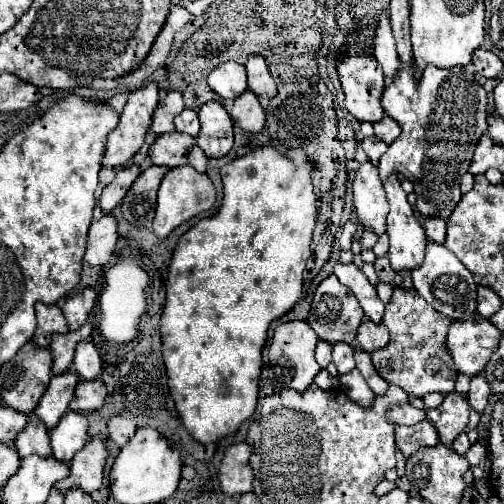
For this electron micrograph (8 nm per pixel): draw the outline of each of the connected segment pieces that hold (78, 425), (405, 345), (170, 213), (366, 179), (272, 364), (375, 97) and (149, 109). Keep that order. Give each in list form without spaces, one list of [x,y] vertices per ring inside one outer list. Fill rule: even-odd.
[[[67,411],[65,417],[57,423],[57,429],[53,429],[51,435],[51,447],[53,447],[53,457],[61,461],[71,461],[73,455],[89,441],[89,421],[81,413]]]
[[[393,289],[393,299],[385,307],[383,325],[389,329],[391,341],[385,349],[373,351],[371,359],[375,369],[387,383],[399,385],[409,395],[417,395],[417,397],[423,397],[425,393],[433,393],[433,391],[451,393],[455,389],[457,371],[445,347],[451,319],[437,313],[415,291]]]
[[[191,165],[169,169],[169,173],[165,175],[165,179],[161,181],[159,195],[157,195],[157,211],[155,211],[155,219],[153,219],[153,231],[155,231],[155,235],[159,239],[165,239],[181,223],[189,221],[191,217],[199,215],[201,211],[211,209],[215,205],[215,199],[217,199],[215,187],[213,187],[211,179],[205,173],[195,171]]]
[[[363,163],[353,181],[353,203],[359,225],[371,229],[377,235],[383,235],[385,217],[389,213],[389,205],[385,199],[383,183],[379,179],[379,171],[373,163]]]
[[[289,321],[281,323],[271,339],[269,345],[269,381],[275,389],[275,393],[293,387],[299,393],[303,393],[315,379],[315,375],[321,371],[319,363],[315,361],[315,345],[319,337],[309,329],[309,323],[305,321]]]
[[[349,49],[349,55],[341,59],[339,67],[341,85],[345,89],[345,107],[359,121],[381,121],[385,111],[381,97],[385,89],[385,75],[377,59],[361,49]]]
[[[149,83],[145,89],[129,93],[119,125],[107,137],[101,161],[103,167],[115,169],[119,165],[127,165],[129,159],[141,149],[157,101],[159,101],[159,91],[155,83]]]

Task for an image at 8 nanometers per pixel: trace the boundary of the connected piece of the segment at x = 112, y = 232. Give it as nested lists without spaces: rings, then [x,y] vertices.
[[[103,215],[89,227],[87,249],[83,259],[89,265],[105,265],[115,255],[115,245],[117,245],[117,221],[113,215]]]

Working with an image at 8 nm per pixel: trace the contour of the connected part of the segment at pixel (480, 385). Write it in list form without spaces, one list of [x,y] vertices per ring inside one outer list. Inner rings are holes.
[[[475,375],[471,379],[471,389],[469,389],[469,395],[467,395],[467,401],[469,401],[471,409],[475,409],[481,415],[485,411],[485,407],[487,407],[489,395],[491,395],[491,389],[489,389],[489,383],[485,381],[485,377]]]

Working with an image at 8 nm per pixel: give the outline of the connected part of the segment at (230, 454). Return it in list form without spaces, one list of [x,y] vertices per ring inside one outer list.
[[[235,443],[225,451],[219,467],[219,483],[225,495],[243,495],[253,489],[253,471],[249,465],[251,447],[245,443]]]

